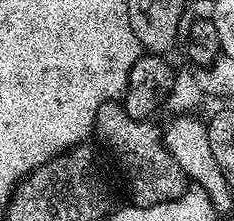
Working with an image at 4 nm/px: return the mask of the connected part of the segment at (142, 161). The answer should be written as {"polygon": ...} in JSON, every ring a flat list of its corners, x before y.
{"polygon":[[117,100,105,101,94,120,93,136,98,136,118,160,126,176,126,185,130,188,129,200,136,205,159,205,165,201,174,201,188,188,186,173,180,171,180,163,172,159,162,142,162,129,154,124,153,120,132,119,132,115,128,115]]}

